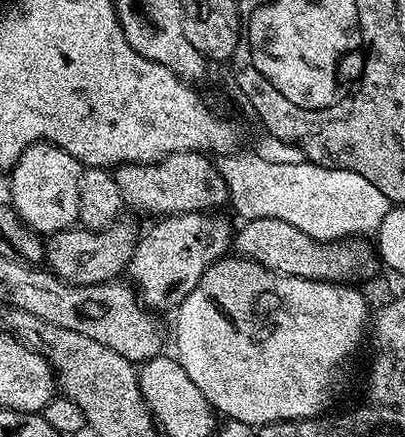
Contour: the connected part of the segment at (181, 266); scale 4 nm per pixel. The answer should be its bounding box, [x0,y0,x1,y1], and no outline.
[126,211,233,313]

